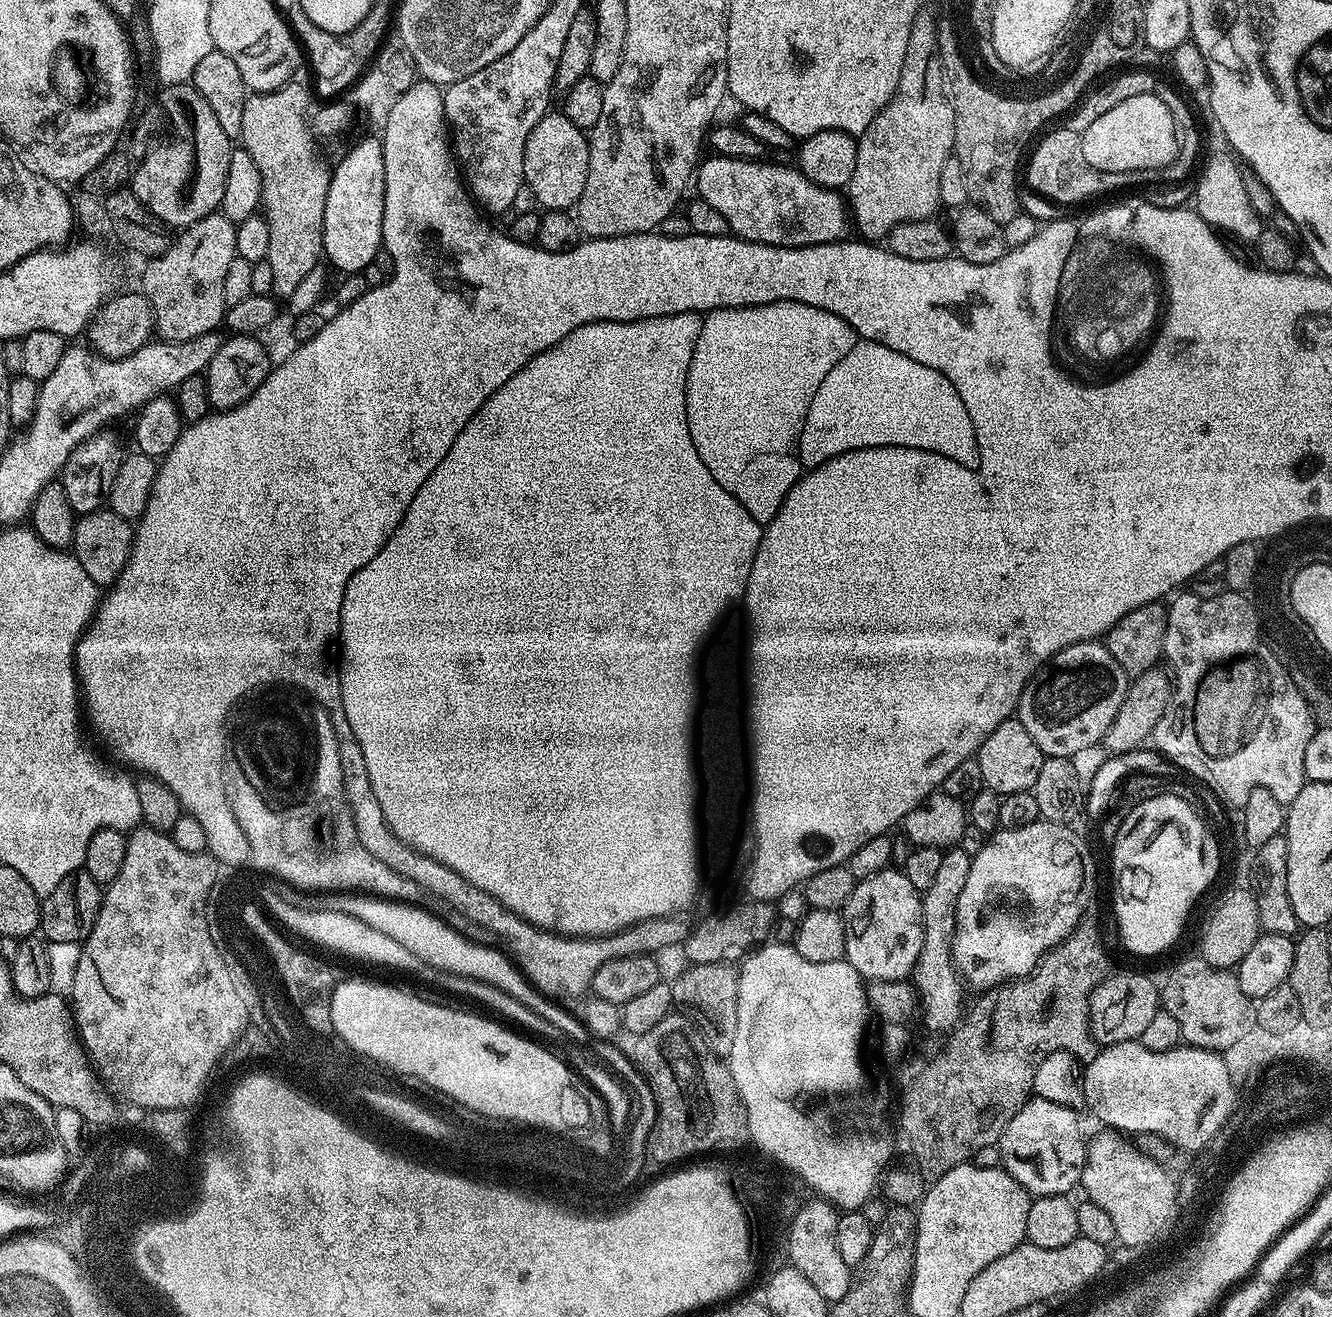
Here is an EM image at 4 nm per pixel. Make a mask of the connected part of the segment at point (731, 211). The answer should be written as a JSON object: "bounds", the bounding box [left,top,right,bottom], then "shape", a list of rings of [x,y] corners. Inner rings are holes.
{"bounds":[694,155,850,250],"shape":[[[709,155],[709,160],[701,159],[698,167],[694,172],[694,188],[698,191],[699,199],[710,202],[710,206],[714,206],[714,210],[718,210],[718,214],[722,214],[722,218],[726,218],[729,233],[735,234],[741,240],[749,240],[755,244],[773,244],[775,248],[781,250],[799,250],[806,246],[814,246],[815,244],[832,244],[835,240],[845,239],[847,228],[850,228],[850,212],[846,207],[846,200],[839,191],[823,188],[814,182],[810,182],[810,178],[806,178],[799,167],[792,166],[787,168],[784,164],[764,164],[760,160],[735,160],[734,158],[726,158],[725,156]]]}

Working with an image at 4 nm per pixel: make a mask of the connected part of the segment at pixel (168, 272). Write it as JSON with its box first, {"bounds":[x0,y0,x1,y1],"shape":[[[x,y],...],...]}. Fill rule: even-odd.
{"bounds":[142,211,236,342],"shape":[[[223,211],[211,212],[206,218],[189,224],[177,236],[180,237],[177,240],[175,237],[162,255],[151,257],[144,268],[142,291],[148,297],[156,319],[155,331],[164,342],[198,338],[221,327],[226,311],[222,289],[230,262],[234,262],[236,257],[236,225],[230,218],[224,216]]]}

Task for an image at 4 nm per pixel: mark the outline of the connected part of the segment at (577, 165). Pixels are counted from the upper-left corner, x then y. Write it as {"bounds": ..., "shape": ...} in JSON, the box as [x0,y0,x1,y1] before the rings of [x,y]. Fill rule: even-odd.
{"bounds":[524,111,590,210],"shape":[[[549,111],[530,132],[525,146],[524,182],[527,188],[534,190],[537,205],[544,210],[572,210],[582,198],[582,190],[586,190],[586,174],[590,166],[589,137],[585,129],[574,126],[563,111]]]}

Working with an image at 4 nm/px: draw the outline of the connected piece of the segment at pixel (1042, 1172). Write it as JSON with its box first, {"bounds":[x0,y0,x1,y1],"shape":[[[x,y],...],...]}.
{"bounds":[999,1098,1089,1197],"shape":[[[1029,1098],[1000,1136],[999,1163],[1033,1197],[1062,1196],[1081,1183],[1089,1141],[1080,1129],[1080,1116],[1057,1102]]]}

